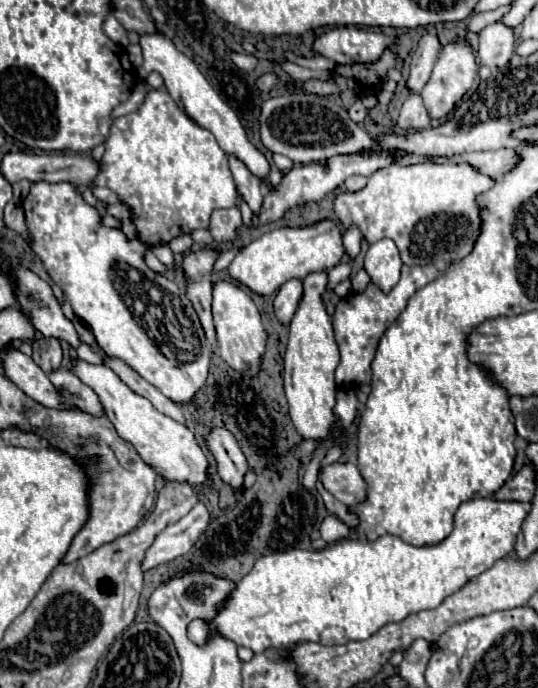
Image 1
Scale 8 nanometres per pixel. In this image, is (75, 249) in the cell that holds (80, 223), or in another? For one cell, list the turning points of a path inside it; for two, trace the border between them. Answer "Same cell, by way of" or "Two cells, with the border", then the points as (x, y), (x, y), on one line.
Same cell, by way of (70, 244)

